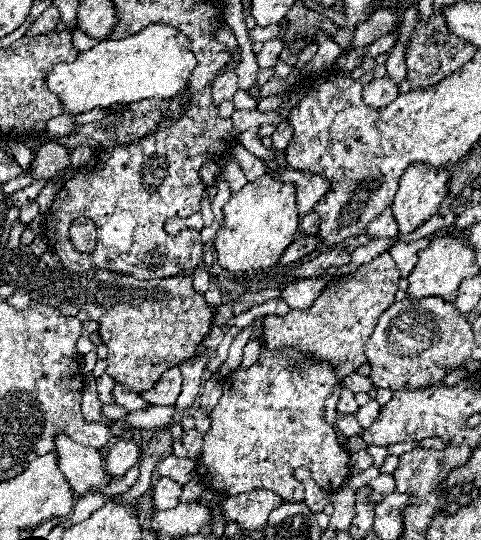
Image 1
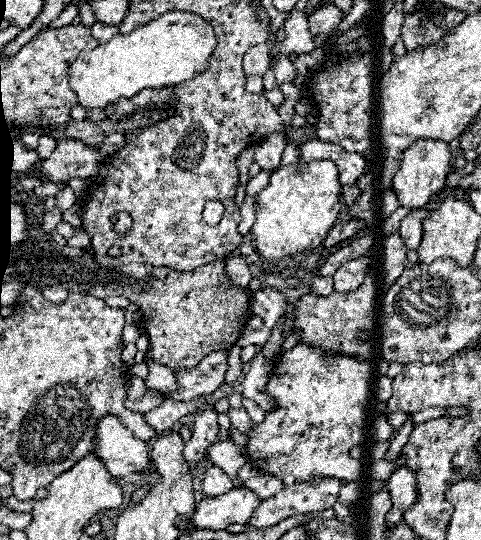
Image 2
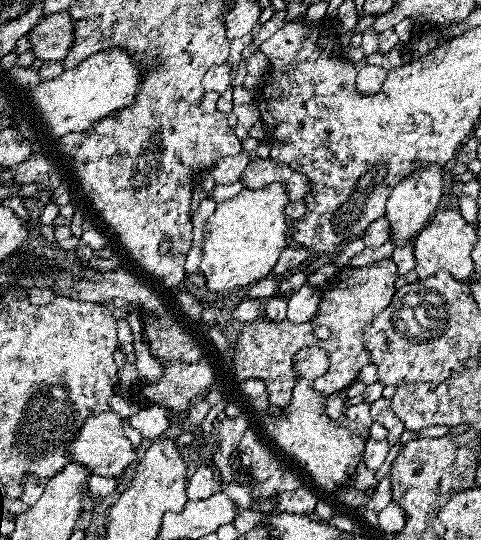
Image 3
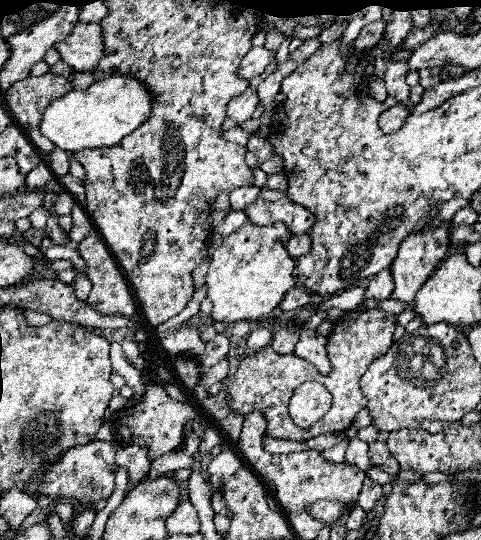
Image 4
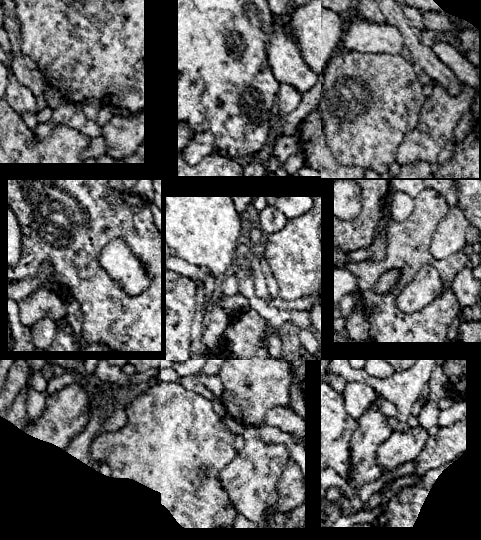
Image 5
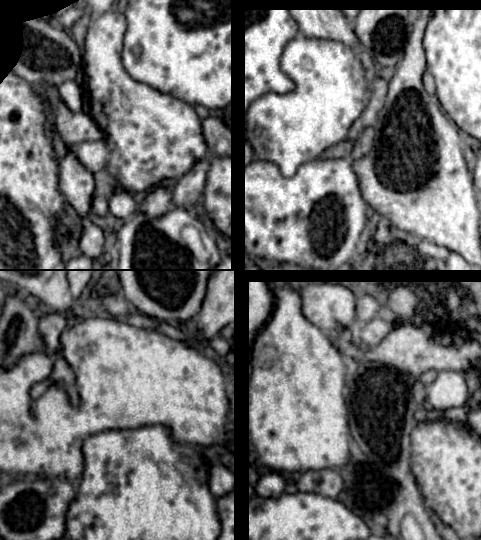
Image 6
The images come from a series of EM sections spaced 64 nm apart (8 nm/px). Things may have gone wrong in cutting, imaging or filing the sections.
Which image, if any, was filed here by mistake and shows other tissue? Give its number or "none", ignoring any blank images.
6

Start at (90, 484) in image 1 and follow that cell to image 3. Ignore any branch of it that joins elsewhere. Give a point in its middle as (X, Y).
(101, 445)

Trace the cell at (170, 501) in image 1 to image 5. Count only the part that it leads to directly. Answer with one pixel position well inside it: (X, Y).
(360, 398)

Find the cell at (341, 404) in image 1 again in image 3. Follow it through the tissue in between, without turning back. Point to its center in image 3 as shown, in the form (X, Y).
(359, 414)

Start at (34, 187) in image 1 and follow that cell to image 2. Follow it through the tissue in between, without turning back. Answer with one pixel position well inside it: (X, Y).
(45, 190)

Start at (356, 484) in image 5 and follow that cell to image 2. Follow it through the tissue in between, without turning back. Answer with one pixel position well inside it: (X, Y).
(235, 508)

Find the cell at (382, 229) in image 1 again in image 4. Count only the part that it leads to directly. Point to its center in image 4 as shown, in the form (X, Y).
(381, 288)

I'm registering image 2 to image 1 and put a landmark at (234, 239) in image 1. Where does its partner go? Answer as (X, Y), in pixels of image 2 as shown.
(276, 221)

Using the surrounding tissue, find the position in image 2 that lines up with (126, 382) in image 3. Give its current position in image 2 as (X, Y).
(133, 380)

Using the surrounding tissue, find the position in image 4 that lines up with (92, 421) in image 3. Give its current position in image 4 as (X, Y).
(83, 449)

